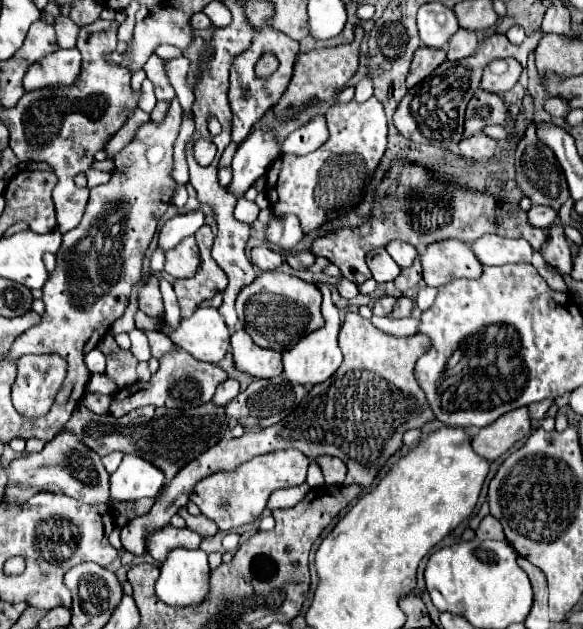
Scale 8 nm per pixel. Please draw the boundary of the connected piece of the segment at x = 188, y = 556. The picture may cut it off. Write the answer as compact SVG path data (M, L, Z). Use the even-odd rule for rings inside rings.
M177 547L167 553L167 559L159 567L161 575L157 579L157 595L163 599L167 605L177 605L177 607L187 607L203 601L203 595L209 591L209 563L207 563L207 553L201 549L185 549Z

